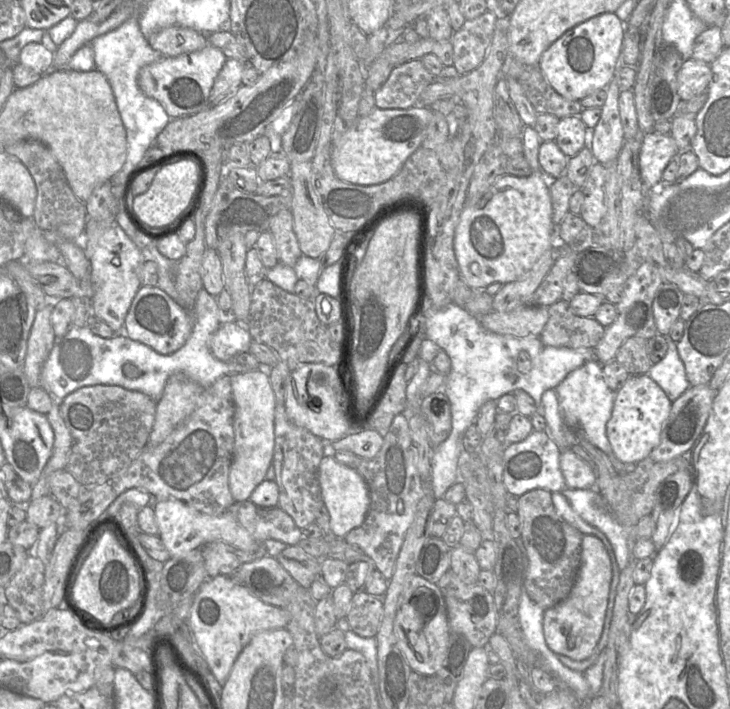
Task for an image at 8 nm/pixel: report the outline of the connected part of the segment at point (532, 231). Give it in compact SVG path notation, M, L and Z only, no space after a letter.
M526 126L522 133L522 142L524 157L532 169L531 175L518 177L505 173L475 203L467 203L466 196L466 204L455 230L454 251L460 277L472 289L485 290L495 282L506 284L519 279L554 245L556 227L552 220L553 206L549 180L539 163L539 150L543 141L532 126Z

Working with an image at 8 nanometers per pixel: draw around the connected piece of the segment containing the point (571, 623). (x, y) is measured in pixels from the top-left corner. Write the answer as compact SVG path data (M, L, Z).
M584 535L577 578L570 594L543 616L543 632L547 646L555 653L576 661L588 658L595 649L604 625L612 566L603 543L592 535Z

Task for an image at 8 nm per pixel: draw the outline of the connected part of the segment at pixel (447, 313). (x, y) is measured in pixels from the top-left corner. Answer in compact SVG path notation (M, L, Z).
M450 303L446 307L442 309L428 309L425 318L426 323L426 337L435 342L441 349L443 349L451 359L451 370L446 377L446 386L445 386L445 394L449 398L451 404L451 416L452 416L452 427L451 432L447 439L443 441L440 445L433 449L433 456L431 459L431 490L435 499L443 498L447 489L458 481L458 458L460 455L460 441L466 431L466 429L475 422L479 408L488 400L497 401L502 395L507 393L513 393L516 390L524 390L526 391L534 400L538 407L538 413L543 416L543 408L542 408L542 395L548 389L555 389L565 378L566 376L572 372L573 370L579 368L584 365L588 361L595 360L595 351L594 348L567 348L567 347L554 347L554 346L546 346L542 343L541 339L537 335L528 335L525 337L517 337L511 335L503 335L495 332L491 332L485 329L479 319L475 316L471 315L465 308L458 306L455 303Z

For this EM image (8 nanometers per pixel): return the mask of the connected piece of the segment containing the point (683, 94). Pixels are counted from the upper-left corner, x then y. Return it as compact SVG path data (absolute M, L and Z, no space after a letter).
M691 57L683 61L677 73L678 95L682 101L688 101L707 91L710 81L710 64Z

